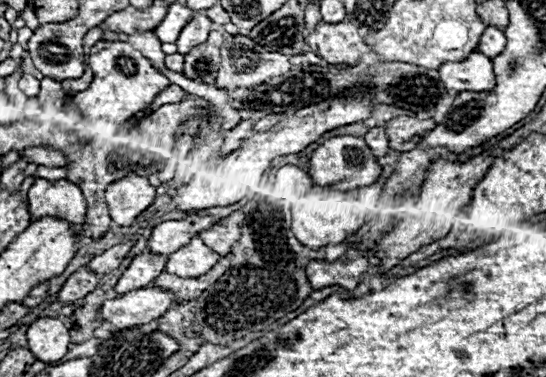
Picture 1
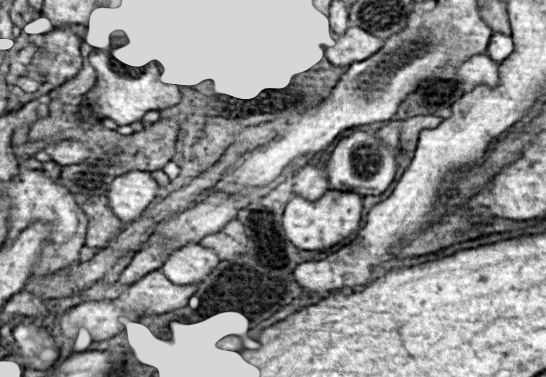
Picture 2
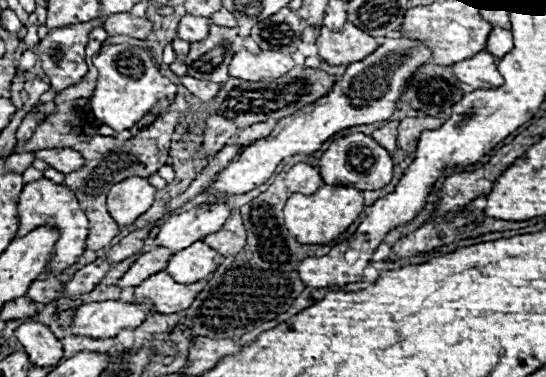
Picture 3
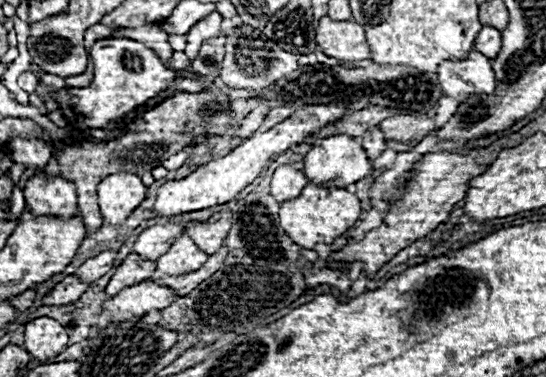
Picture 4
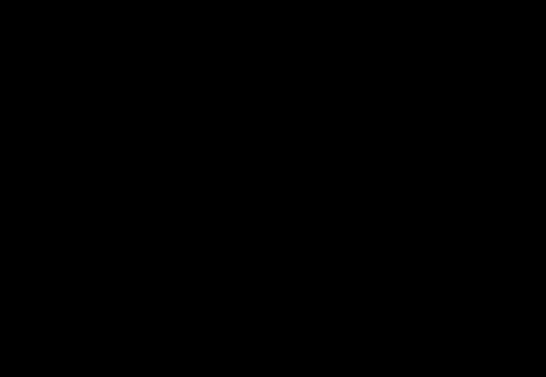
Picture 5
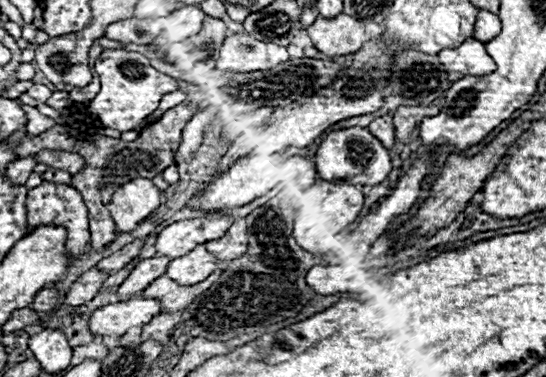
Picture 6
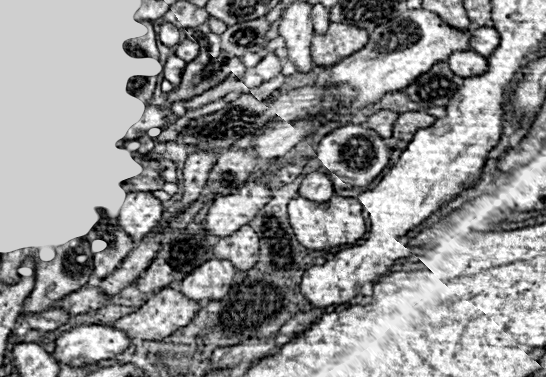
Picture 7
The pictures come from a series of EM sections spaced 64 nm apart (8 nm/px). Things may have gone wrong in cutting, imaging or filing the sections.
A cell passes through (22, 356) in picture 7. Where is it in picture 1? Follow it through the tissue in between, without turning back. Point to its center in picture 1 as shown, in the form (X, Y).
(49, 339)

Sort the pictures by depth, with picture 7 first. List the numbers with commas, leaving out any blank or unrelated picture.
7, 2, 3, 6, 1, 4

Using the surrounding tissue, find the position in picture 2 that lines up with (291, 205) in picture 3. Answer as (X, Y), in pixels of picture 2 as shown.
(290, 211)

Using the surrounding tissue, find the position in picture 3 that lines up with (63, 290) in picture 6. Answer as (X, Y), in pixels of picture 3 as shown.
(57, 283)

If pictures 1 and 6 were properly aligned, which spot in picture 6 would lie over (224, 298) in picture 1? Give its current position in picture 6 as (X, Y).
(218, 300)

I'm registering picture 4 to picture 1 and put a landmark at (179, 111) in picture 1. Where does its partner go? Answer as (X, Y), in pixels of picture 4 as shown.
(187, 106)

